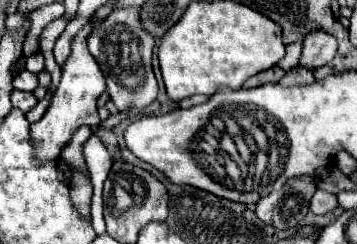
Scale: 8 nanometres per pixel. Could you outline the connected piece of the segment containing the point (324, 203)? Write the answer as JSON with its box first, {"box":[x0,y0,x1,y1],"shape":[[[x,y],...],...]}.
{"box":[311,189,337,215],"shape":[[[317,189],[317,193],[311,199],[311,211],[315,215],[323,215],[327,211],[333,211],[335,207],[337,207],[337,197],[327,193],[327,191],[323,191],[323,189]]]}

